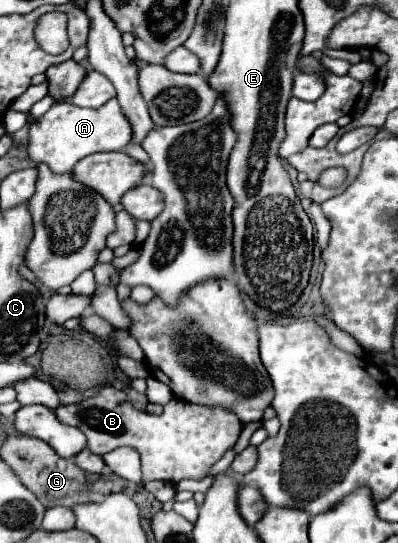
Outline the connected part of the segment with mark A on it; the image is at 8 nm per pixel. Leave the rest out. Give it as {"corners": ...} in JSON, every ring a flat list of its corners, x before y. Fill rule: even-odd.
{"corners":[[111,98,109,104,103,104,101,108,79,108,57,102,39,120,33,120,29,128,29,158,37,164,49,164,53,172,69,172,81,158,95,152,123,150,133,136,131,124,117,98]]}

